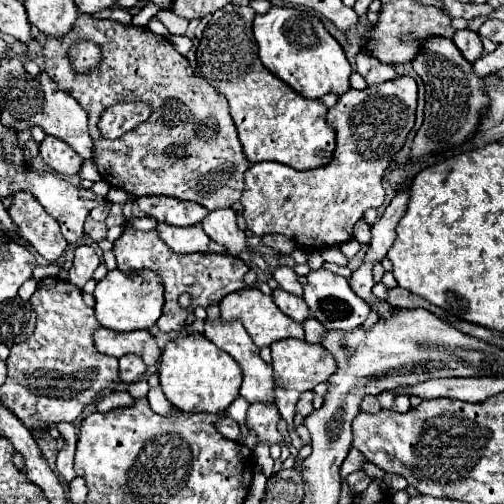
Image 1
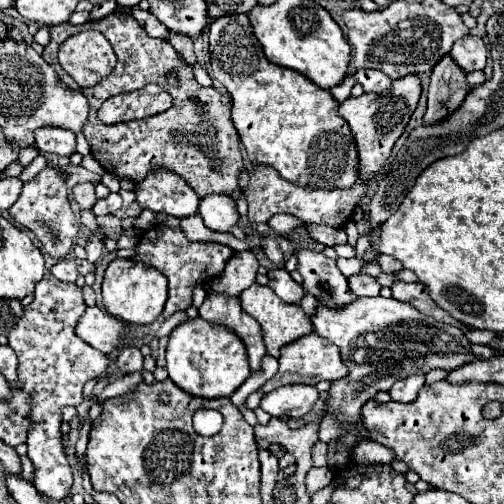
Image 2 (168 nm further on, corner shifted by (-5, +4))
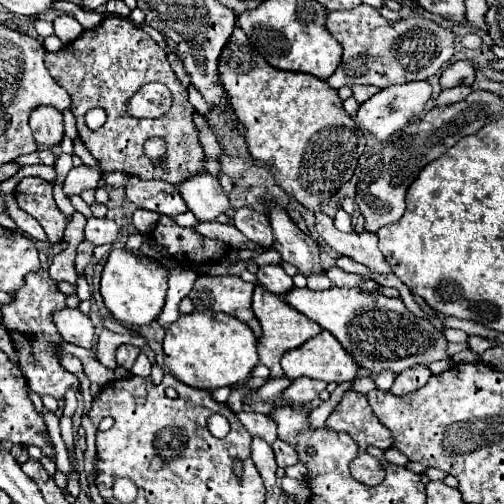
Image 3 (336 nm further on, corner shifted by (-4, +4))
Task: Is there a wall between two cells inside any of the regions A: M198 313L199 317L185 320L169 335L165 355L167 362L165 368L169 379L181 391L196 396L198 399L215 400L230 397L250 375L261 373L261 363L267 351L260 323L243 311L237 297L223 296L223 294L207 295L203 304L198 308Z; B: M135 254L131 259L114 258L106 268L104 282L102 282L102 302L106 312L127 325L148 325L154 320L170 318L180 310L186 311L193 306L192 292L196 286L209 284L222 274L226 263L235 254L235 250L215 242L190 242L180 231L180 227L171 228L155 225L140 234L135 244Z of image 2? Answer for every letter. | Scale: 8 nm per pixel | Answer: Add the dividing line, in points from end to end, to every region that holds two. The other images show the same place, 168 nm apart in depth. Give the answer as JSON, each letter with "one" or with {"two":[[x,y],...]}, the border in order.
{"A":{"two":[[199,318],[229,329],[241,341],[245,348],[248,365],[252,373]]},"B":{"two":[[130,259],[153,265],[166,278],[167,297],[161,311],[161,317]]}}

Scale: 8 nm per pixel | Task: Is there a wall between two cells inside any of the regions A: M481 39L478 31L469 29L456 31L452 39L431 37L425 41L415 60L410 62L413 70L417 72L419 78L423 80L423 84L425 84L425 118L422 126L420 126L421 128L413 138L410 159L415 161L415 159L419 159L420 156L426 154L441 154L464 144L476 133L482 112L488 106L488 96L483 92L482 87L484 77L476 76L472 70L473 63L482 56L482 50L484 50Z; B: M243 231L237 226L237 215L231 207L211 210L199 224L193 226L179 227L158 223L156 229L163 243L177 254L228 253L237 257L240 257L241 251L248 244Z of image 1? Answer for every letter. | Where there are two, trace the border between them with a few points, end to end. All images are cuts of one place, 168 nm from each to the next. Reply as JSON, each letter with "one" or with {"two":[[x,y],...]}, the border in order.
{"A":{"two":[[452,39],[457,50],[471,65]]},"B":{"two":[[200,222],[202,229],[218,242],[226,252]]}}

